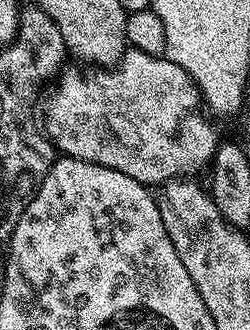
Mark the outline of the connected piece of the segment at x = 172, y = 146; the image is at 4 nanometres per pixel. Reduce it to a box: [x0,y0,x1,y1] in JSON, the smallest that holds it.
[44,49,220,185]

